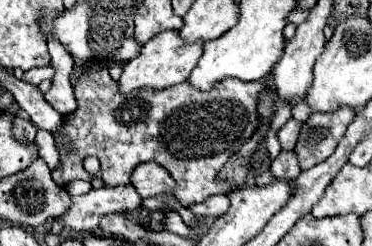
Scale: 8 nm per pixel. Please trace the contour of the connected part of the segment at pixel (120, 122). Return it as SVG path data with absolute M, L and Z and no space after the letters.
M107 67L89 69L83 71L75 81L75 99L77 109L63 117L63 125L59 131L53 131L55 145L61 155L61 163L57 169L51 171L53 181L59 187L69 185L71 181L83 179L91 181L91 175L83 169L85 157L97 157L101 167L97 177L103 179L107 187L127 185L133 169L143 161L153 161L169 171L169 175L177 181L175 191L171 193L181 201L183 207L189 207L193 203L203 203L211 195L229 193L229 185L225 181L217 179L217 173L223 169L227 159L255 133L259 127L259 115L257 115L257 95L259 91L269 89L269 83L263 81L223 81L223 85L217 85L211 93L197 93L197 89L191 89L187 83L179 83L167 89L143 89L143 93L131 93L127 97L119 95L119 89L115 89L115 81L111 79Z

